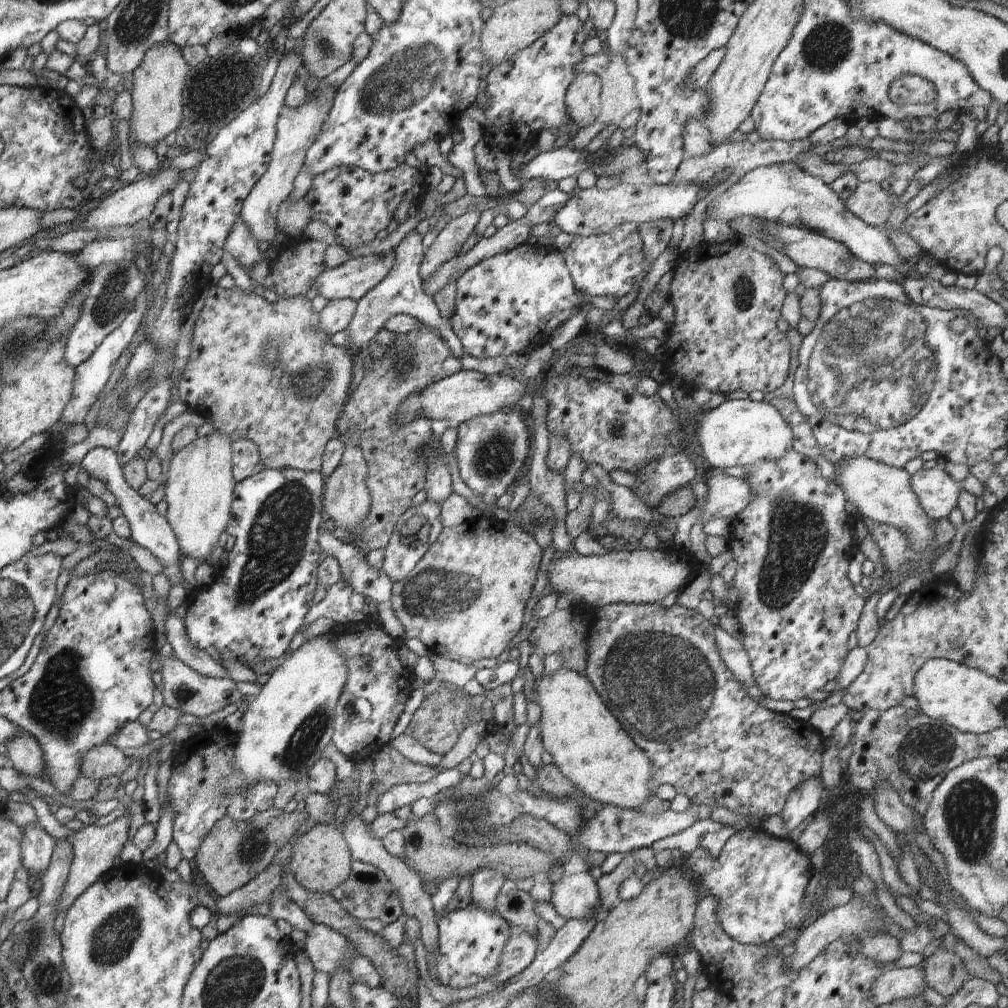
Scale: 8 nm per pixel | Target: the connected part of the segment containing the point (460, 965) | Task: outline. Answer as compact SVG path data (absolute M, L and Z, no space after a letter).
M470 904L466 908L444 913L438 920L439 957L438 978L452 988L466 988L488 979L500 964L501 952L508 935L508 922L496 912L482 910Z

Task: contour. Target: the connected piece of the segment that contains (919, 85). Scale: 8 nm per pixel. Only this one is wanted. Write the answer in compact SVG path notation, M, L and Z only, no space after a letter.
M906 75L895 80L890 85L888 94L891 101L897 105L908 103L925 105L938 98L934 84L916 75Z

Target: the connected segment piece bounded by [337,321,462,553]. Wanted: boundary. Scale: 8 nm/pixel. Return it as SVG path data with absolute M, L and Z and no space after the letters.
M419 321L417 329L409 333L397 334L394 342L387 347L386 354L380 360L371 362L371 367L366 371L355 392L352 395L350 392L338 419L337 430L338 434L343 435L349 428L356 427L358 429L358 448L367 462L368 472L365 483L371 494L370 510L357 527L348 530L353 540L350 544L354 544L361 551L368 553L372 549L383 549L390 540L398 517L412 507L412 498L425 487L425 474L428 467L422 465L417 458L421 455L425 442L429 441L433 434L432 420L418 417L414 421L407 421L402 425L401 421L397 420L397 408L401 407L401 402L406 400L408 395L415 395L415 392L421 391L429 384L446 378L461 369L461 360L454 356L440 333L432 327L422 325Z

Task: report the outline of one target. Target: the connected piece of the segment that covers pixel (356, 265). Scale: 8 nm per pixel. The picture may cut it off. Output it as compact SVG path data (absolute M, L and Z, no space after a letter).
M394 250L379 255L351 257L333 269L325 267L313 288L329 301L332 299L359 301L389 275L394 261Z

